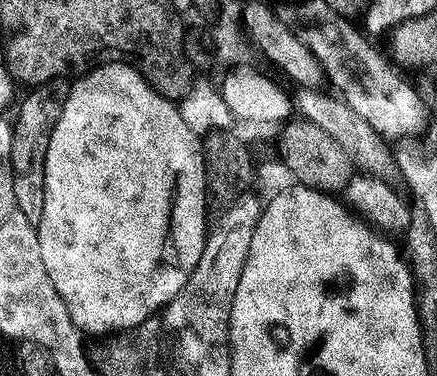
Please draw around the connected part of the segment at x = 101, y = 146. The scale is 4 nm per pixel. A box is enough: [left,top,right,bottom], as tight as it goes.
[36,64,208,336]

